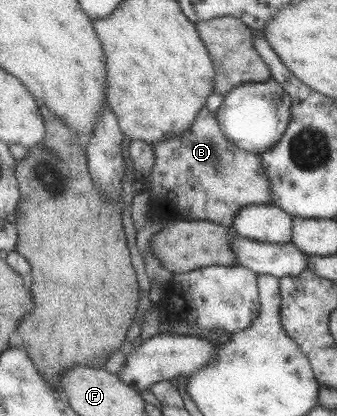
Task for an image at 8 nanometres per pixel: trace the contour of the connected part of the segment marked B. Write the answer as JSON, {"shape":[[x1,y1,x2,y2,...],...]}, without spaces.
{"shape":[[206,105,196,113,190,128,185,129,181,135,172,136,164,141,151,144,154,151,154,163,148,181,151,194,150,212,160,219,167,221,211,221,224,227,230,227,234,214,241,208,250,204,271,204,269,187,261,167,259,154,250,153,236,147,220,129,215,114]]}

